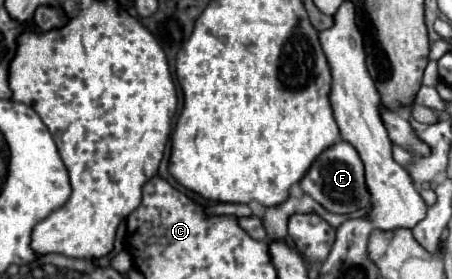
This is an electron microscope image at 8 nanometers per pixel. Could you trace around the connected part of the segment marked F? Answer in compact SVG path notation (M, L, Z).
M340 141L328 147L312 163L310 171L300 181L300 187L304 193L308 193L314 201L318 201L330 213L354 213L356 209L364 209L370 203L370 191L366 189L362 159L358 151L346 141Z

